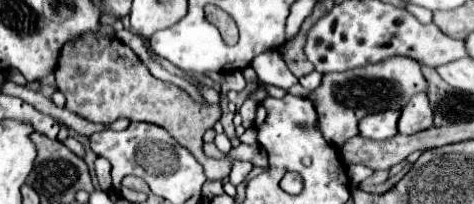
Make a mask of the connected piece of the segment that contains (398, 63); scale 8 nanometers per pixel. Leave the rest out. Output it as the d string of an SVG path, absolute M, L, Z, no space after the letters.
M393 56L363 68L325 74L321 86L309 92L307 98L317 110L317 130L329 144L339 148L359 134L357 124L363 116L381 110L403 110L409 98L419 92L427 92L427 80L421 74L421 66L411 58Z

